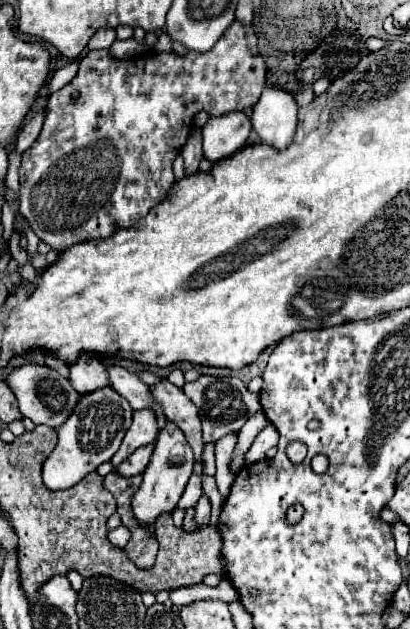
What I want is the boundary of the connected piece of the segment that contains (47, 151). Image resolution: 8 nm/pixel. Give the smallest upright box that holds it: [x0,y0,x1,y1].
[19,20,265,252]

